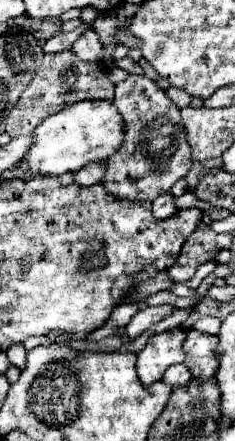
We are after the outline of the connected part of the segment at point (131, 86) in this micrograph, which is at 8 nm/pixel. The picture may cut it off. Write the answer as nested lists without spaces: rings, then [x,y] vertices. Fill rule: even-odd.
[[[128,75],[124,81],[116,83],[114,105],[118,107],[118,111],[122,113],[122,117],[126,121],[126,137],[124,137],[124,145],[120,147],[120,151],[106,159],[108,161],[108,171],[106,171],[104,179],[102,179],[102,185],[106,187],[108,193],[112,193],[112,195],[116,195],[120,199],[152,203],[162,193],[168,193],[170,187],[180,177],[184,177],[192,167],[190,145],[186,143],[186,137],[184,137],[184,127],[182,127],[182,121],[180,121],[180,109],[166,97],[166,93],[162,89],[156,87],[156,83],[152,79],[148,79],[144,75]],[[166,123],[168,123],[168,139],[162,139],[162,137],[156,139],[154,131],[160,129]]]

